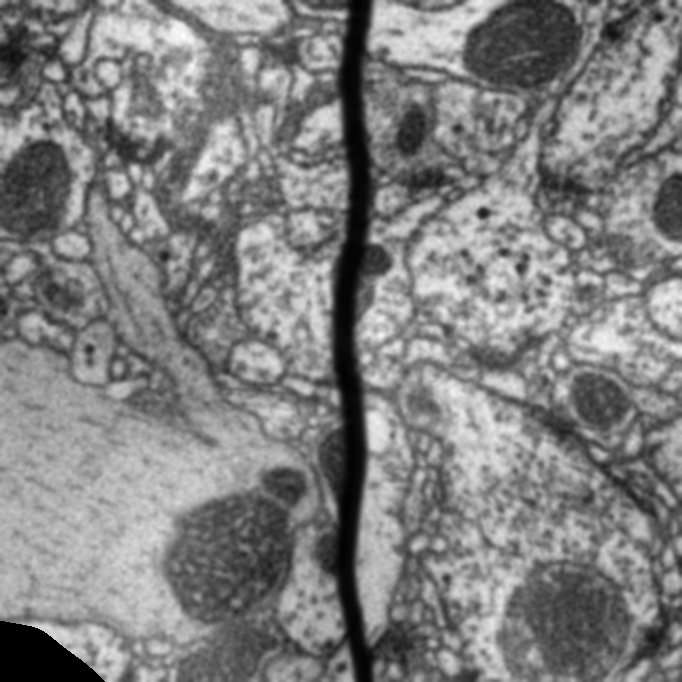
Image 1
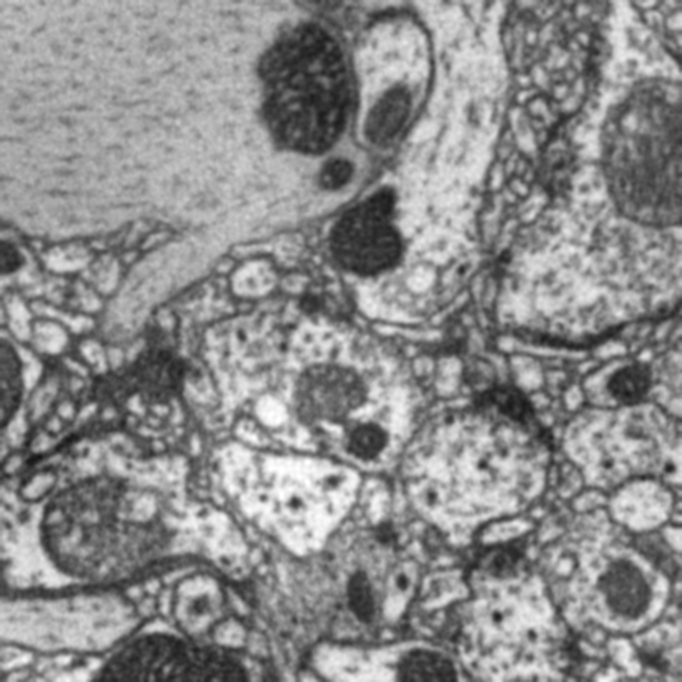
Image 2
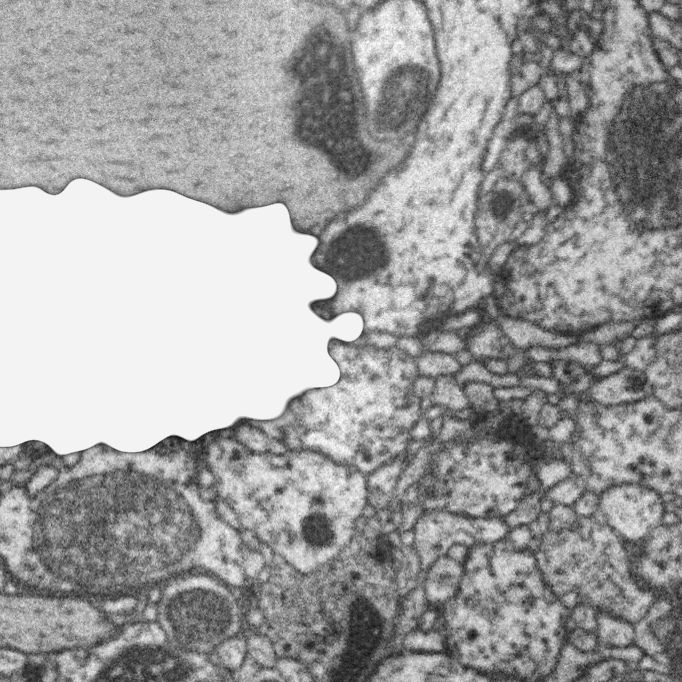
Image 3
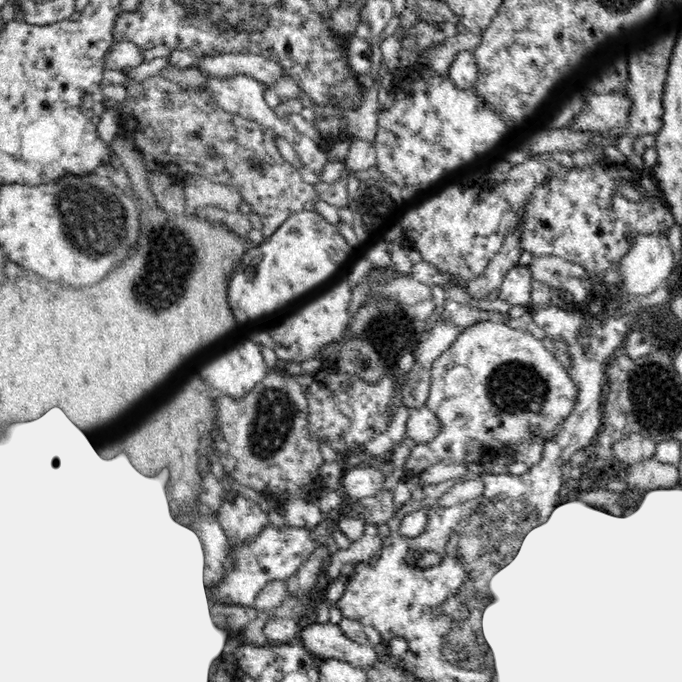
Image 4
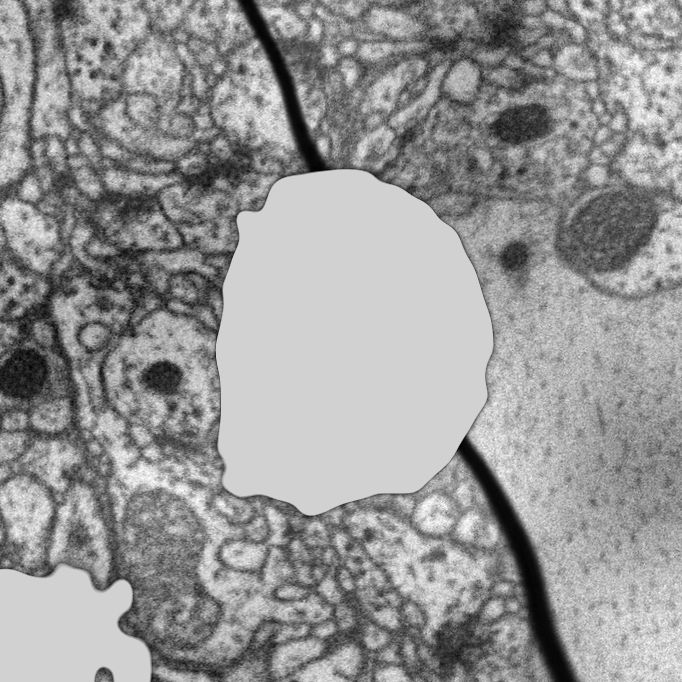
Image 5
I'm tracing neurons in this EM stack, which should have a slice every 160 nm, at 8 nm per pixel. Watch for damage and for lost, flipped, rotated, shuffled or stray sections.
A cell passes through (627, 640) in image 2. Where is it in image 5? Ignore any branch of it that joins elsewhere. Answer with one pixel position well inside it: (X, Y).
(148, 142)

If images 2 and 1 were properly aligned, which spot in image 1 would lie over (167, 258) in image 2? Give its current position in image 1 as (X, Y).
(162, 359)

